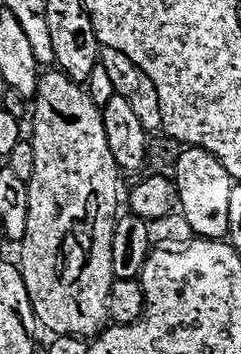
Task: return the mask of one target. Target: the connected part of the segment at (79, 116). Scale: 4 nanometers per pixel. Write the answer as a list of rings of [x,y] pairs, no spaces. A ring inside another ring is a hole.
[[[45,70],[40,73],[37,82],[37,93],[31,97],[31,116],[33,112],[33,136],[31,143],[35,150],[35,174],[31,174],[28,180],[29,205],[27,206],[27,230],[25,237],[19,242],[21,248],[21,260],[19,267],[23,274],[23,282],[27,286],[27,294],[31,298],[33,312],[37,315],[38,325],[42,329],[50,328],[50,333],[64,334],[67,336],[80,336],[82,338],[93,338],[106,327],[109,320],[109,291],[115,279],[111,270],[111,238],[113,237],[113,226],[117,209],[117,176],[119,169],[115,158],[111,158],[111,150],[107,146],[107,134],[103,130],[103,118],[101,109],[91,102],[88,91],[78,81],[67,78],[59,70]]]

